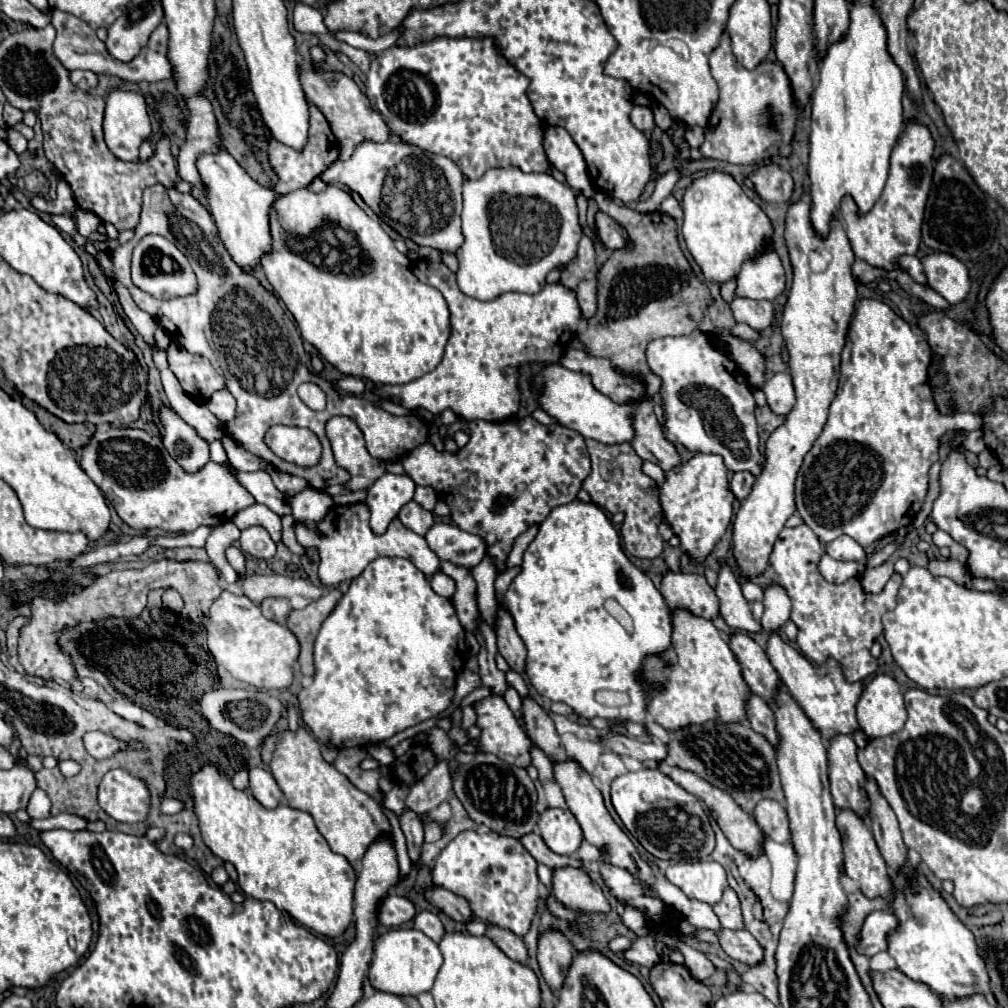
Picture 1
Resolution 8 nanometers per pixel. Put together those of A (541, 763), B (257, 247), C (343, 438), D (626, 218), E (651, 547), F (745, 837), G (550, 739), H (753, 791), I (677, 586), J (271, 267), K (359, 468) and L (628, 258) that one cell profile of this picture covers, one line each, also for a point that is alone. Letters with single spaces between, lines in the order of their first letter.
A
B
C K
D L
E
F
G
H
I
J

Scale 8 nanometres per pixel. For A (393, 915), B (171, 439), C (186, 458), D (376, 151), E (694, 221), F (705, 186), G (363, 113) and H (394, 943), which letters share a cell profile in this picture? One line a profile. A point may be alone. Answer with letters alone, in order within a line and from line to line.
A
B C
D
E F
G
H

